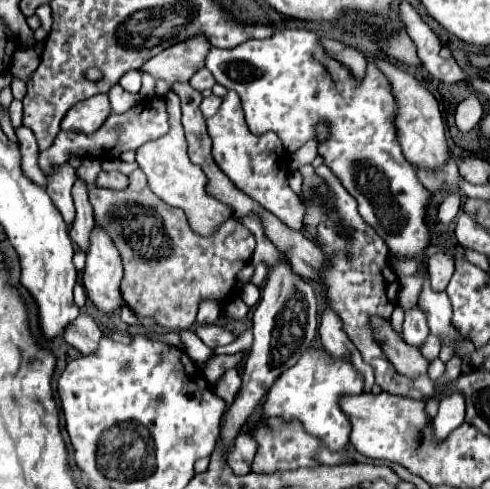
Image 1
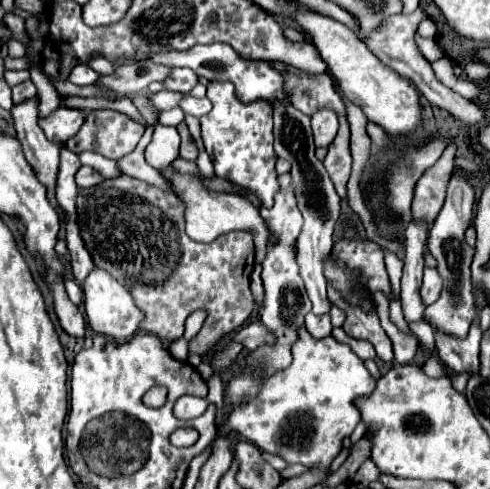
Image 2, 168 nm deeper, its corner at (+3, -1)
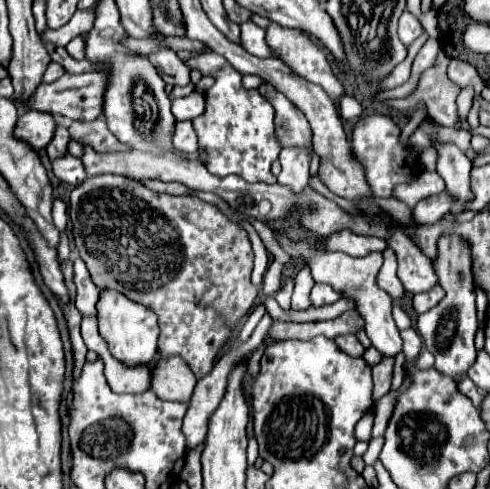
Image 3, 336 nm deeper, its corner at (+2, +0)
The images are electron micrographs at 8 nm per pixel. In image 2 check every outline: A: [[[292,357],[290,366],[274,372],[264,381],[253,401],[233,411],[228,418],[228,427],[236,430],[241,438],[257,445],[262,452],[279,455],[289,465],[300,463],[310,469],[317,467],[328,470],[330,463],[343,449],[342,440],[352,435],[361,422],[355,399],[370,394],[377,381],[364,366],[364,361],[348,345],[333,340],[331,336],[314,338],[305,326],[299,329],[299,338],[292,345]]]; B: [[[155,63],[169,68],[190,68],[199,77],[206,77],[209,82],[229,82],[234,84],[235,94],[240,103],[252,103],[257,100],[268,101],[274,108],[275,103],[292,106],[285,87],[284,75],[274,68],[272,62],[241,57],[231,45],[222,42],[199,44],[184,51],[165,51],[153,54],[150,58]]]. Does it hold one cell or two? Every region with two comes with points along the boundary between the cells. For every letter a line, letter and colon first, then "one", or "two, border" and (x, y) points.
A: one
B: one

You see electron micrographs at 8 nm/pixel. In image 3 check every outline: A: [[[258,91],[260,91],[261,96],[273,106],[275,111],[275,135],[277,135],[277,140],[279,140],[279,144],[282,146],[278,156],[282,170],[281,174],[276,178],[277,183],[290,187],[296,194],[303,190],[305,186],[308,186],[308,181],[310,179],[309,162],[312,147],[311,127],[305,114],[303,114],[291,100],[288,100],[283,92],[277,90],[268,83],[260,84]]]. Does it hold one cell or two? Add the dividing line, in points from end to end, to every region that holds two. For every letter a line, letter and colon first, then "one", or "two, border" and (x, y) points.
A: two, border (282, 147), (308, 146), (310, 148)

